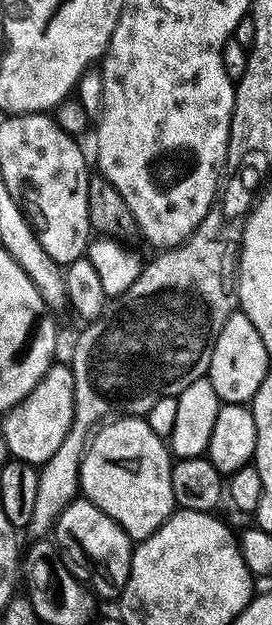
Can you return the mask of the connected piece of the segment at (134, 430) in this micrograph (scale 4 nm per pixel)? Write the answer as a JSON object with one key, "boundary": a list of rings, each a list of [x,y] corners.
{"boundary":[[[122,414],[117,418],[119,420],[107,419],[89,437],[90,444],[88,440],[82,453],[78,483],[85,499],[92,501],[100,510],[104,510],[104,514],[108,514],[108,518],[115,520],[130,535],[131,541],[141,542],[147,540],[176,511],[172,494],[172,453],[167,441],[158,436],[143,417]]]}

